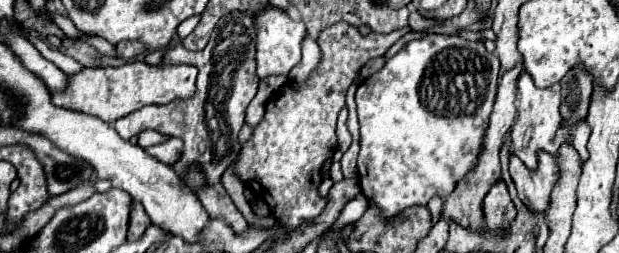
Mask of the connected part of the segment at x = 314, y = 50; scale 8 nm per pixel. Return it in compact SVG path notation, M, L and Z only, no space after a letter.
M308 34L302 42L302 60L290 70L290 78L296 82L304 82L318 68L318 62L320 62L320 48L316 40L310 38Z

